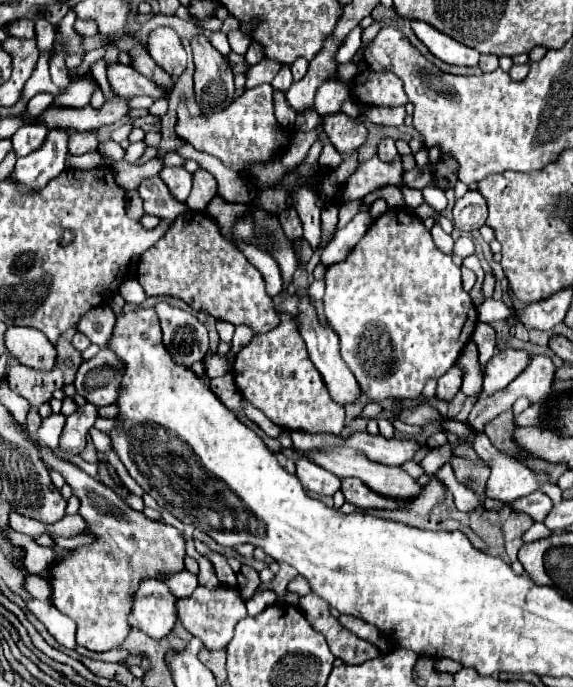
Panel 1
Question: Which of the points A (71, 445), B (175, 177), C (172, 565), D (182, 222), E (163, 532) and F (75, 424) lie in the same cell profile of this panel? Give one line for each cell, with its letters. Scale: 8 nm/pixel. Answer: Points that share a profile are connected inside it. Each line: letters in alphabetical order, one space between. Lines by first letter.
A F
B
C E
D

